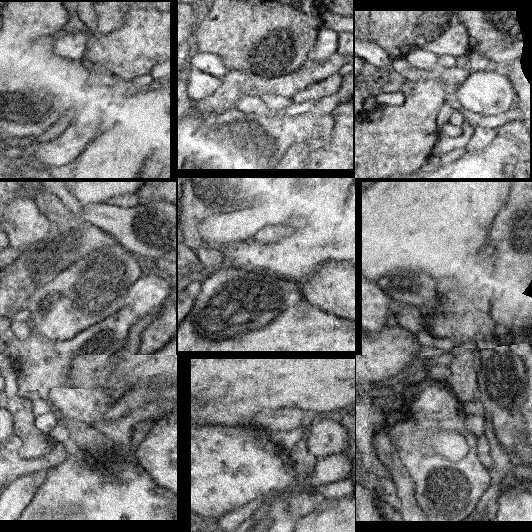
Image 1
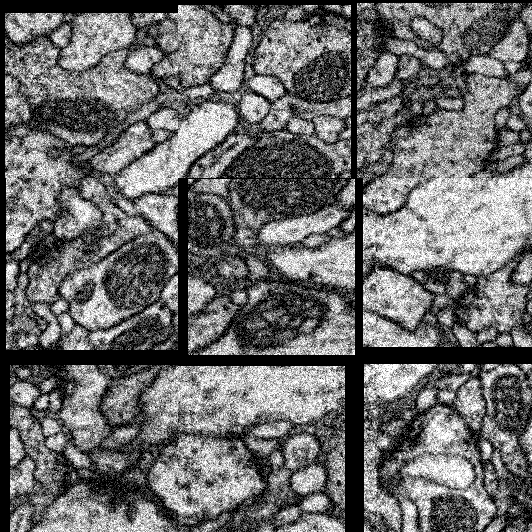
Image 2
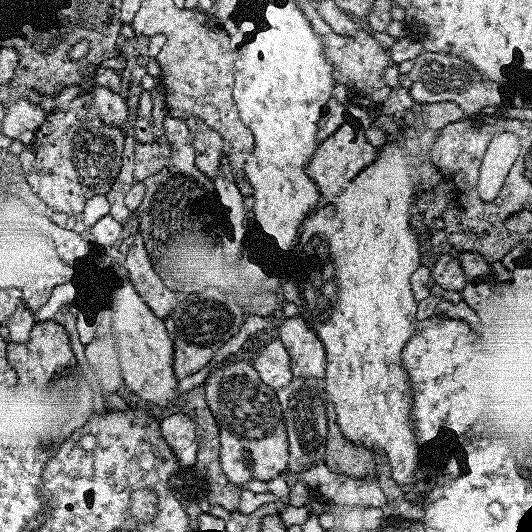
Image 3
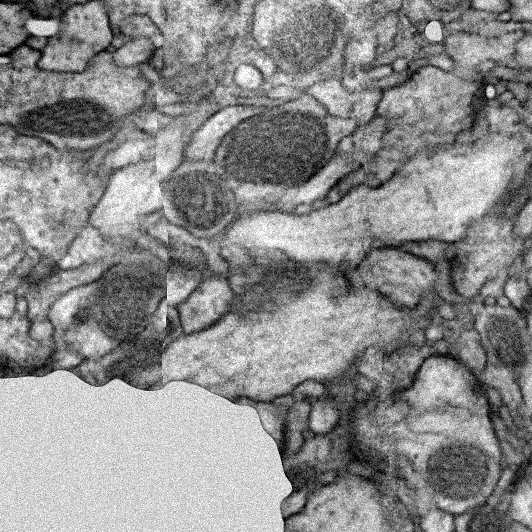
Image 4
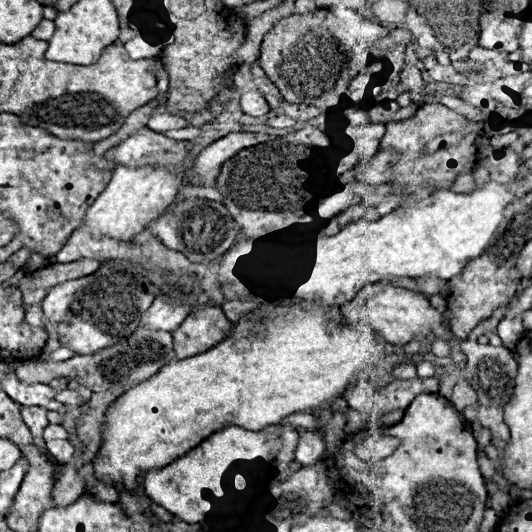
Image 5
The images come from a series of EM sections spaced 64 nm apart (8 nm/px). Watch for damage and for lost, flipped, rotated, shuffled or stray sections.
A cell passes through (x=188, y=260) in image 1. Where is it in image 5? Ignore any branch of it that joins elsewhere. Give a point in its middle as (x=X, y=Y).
(x=233, y=291)

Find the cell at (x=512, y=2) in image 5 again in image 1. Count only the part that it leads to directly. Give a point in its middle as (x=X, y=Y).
(x=454, y=43)

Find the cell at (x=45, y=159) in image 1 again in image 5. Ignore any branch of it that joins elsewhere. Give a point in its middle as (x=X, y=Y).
(x=148, y=148)

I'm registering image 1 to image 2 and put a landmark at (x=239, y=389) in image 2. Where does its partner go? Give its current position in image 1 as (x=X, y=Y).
(x=261, y=378)

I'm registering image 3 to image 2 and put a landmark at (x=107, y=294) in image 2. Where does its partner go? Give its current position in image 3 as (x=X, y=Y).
(x=254, y=434)

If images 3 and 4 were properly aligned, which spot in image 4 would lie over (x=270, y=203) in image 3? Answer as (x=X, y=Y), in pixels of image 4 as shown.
(x=330, y=222)

